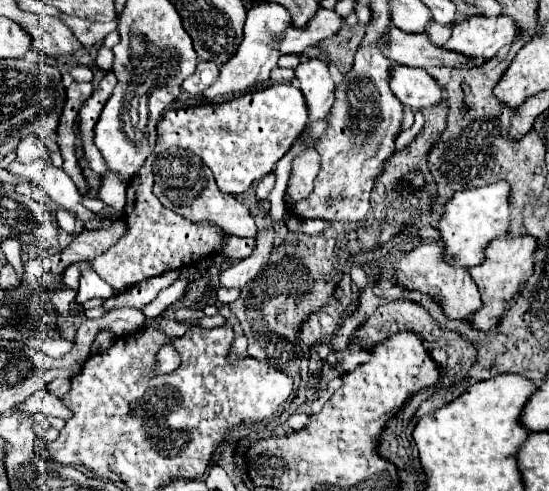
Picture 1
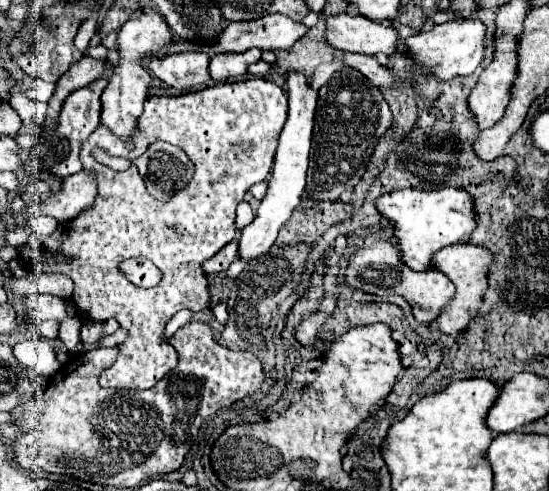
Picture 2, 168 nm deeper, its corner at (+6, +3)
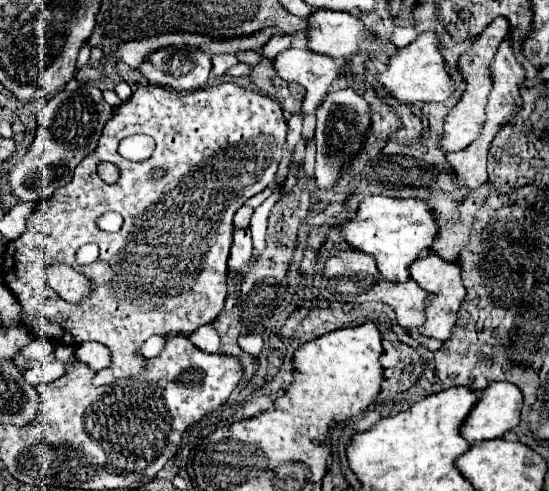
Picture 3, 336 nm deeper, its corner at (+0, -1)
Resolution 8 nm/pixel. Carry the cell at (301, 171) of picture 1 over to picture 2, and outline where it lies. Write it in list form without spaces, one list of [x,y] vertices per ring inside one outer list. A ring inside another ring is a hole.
[[[291,72],[287,76],[287,96],[289,96],[289,118],[281,130],[279,148],[277,148],[273,170],[269,176],[267,194],[261,200],[255,220],[247,228],[243,228],[239,234],[239,258],[245,262],[255,260],[257,256],[265,254],[273,246],[279,228],[291,218],[305,190],[305,176],[309,168],[313,124],[315,124],[315,110],[317,110],[319,96],[317,96],[317,90],[309,84],[309,80],[301,72]]]

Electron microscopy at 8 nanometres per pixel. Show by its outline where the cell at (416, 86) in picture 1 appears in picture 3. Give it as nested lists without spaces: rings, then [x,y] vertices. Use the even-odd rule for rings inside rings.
[[[287,48],[283,52],[279,52],[275,58],[273,58],[273,68],[277,72],[279,78],[283,78],[285,82],[295,82],[295,84],[301,84],[307,88],[307,100],[305,100],[305,106],[303,106],[303,114],[301,116],[295,116],[289,120],[289,144],[293,144],[295,140],[299,140],[301,136],[301,124],[303,120],[307,118],[307,114],[313,114],[315,108],[319,106],[319,98],[327,92],[329,84],[341,76],[341,68],[343,68],[345,60],[341,58],[327,58],[327,56],[321,56],[321,54],[313,54],[311,50],[297,50],[297,48]]]

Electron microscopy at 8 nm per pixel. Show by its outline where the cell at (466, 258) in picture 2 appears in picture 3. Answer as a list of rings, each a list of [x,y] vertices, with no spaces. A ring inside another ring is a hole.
[[[427,254],[427,256],[419,258],[419,262],[413,262],[409,266],[409,278],[415,280],[425,292],[433,294],[431,302],[425,304],[425,324],[419,328],[419,334],[425,338],[437,338],[437,340],[445,342],[449,338],[449,334],[453,332],[457,310],[465,298],[465,288],[461,282],[461,268],[453,262],[441,260],[435,254]]]

